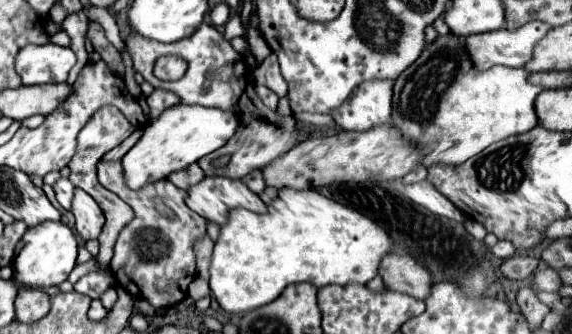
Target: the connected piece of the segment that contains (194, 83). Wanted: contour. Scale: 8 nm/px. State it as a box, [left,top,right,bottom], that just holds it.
[125,24,307,178]

